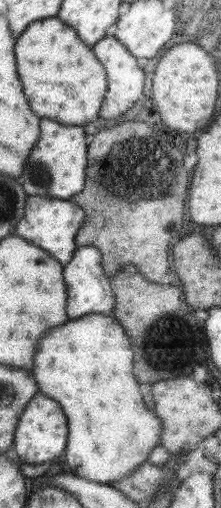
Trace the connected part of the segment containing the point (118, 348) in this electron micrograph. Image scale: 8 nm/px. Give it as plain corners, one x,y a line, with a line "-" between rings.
88,314
62,327
48,331
36,345
31,370
38,392
58,403
67,421
64,461
76,477
100,484
128,477
138,465
146,462
148,453
156,447
162,432
161,421
154,411
144,407
138,383
132,373
132,351
124,330
112,314

